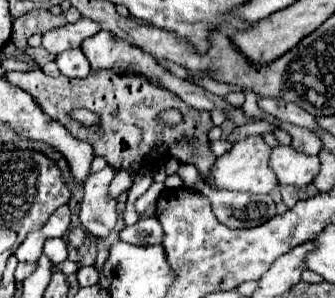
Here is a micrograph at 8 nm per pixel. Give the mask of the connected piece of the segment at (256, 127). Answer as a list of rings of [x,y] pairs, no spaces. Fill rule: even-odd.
[[[249,122],[249,124],[245,124],[245,126],[235,128],[235,130],[231,132],[231,136],[229,136],[229,142],[239,142],[239,140],[243,140],[243,138],[247,138],[247,136],[253,136],[253,134],[267,134],[267,132],[273,132],[273,130],[277,130],[277,128],[279,128],[279,126],[273,124],[273,122]]]

